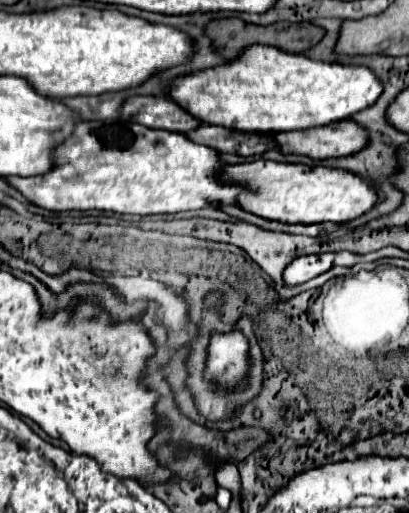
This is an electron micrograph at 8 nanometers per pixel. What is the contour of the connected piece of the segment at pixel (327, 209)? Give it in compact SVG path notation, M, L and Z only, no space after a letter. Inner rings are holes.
M259 159L253 163L229 165L229 177L233 177L233 181L245 181L245 185L253 185L253 189L261 189L261 193L249 193L249 197L241 197L241 209L281 223L345 223L359 219L381 201L377 189L369 181L345 169Z

